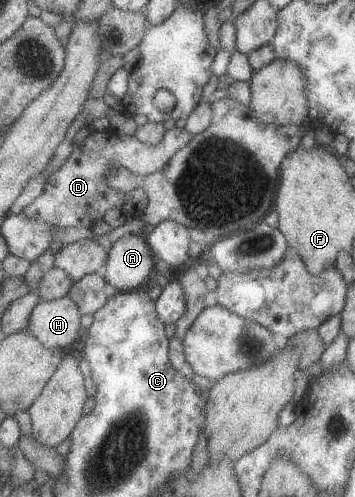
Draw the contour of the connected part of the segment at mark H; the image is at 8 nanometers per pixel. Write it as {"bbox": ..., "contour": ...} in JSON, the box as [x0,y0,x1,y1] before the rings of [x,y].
{"bbox":[29,295,84,350],"contour":[[[71,295],[57,298],[53,301],[43,300],[36,306],[36,310],[34,310],[34,314],[32,314],[29,332],[36,334],[38,338],[51,349],[70,350],[71,345],[80,338],[81,333],[84,331],[82,316],[81,306],[78,306],[78,303]]]}

